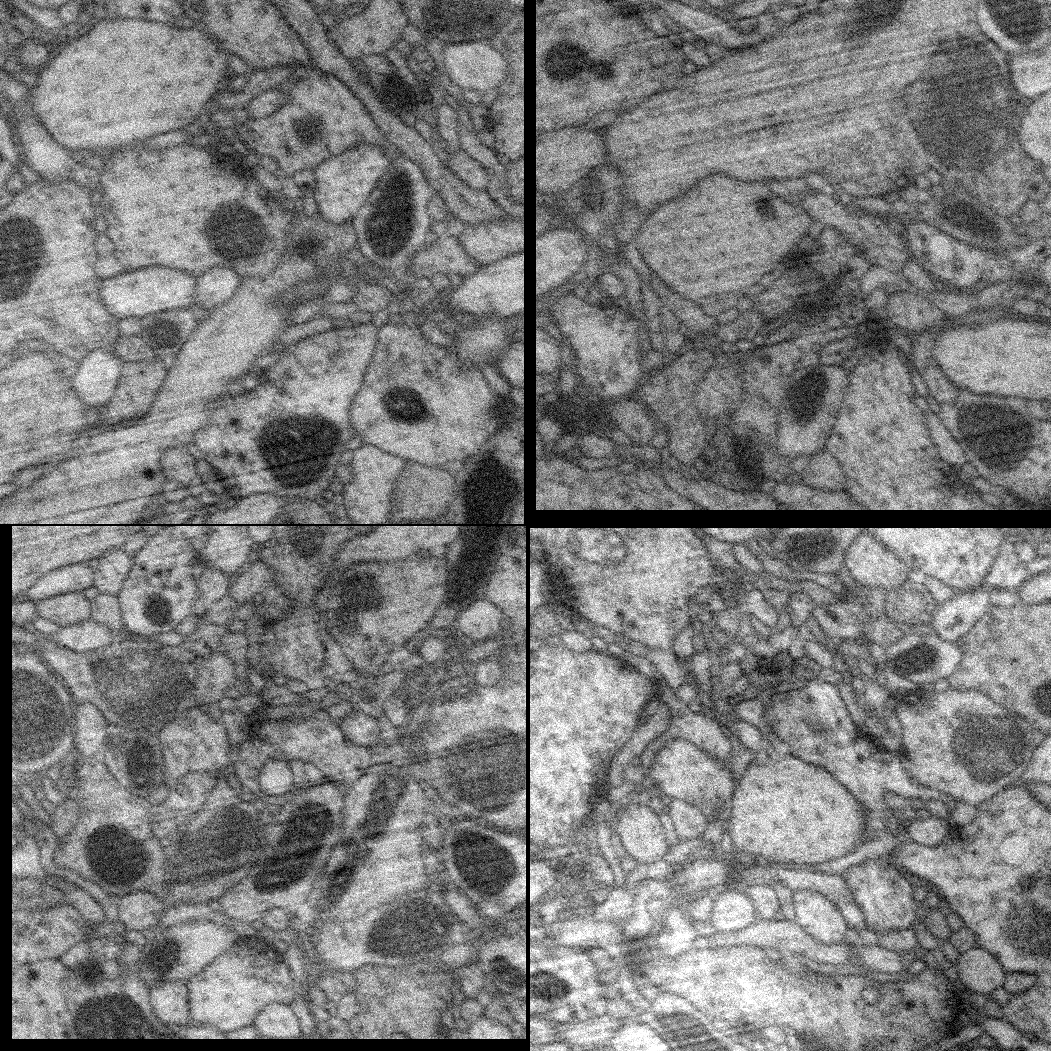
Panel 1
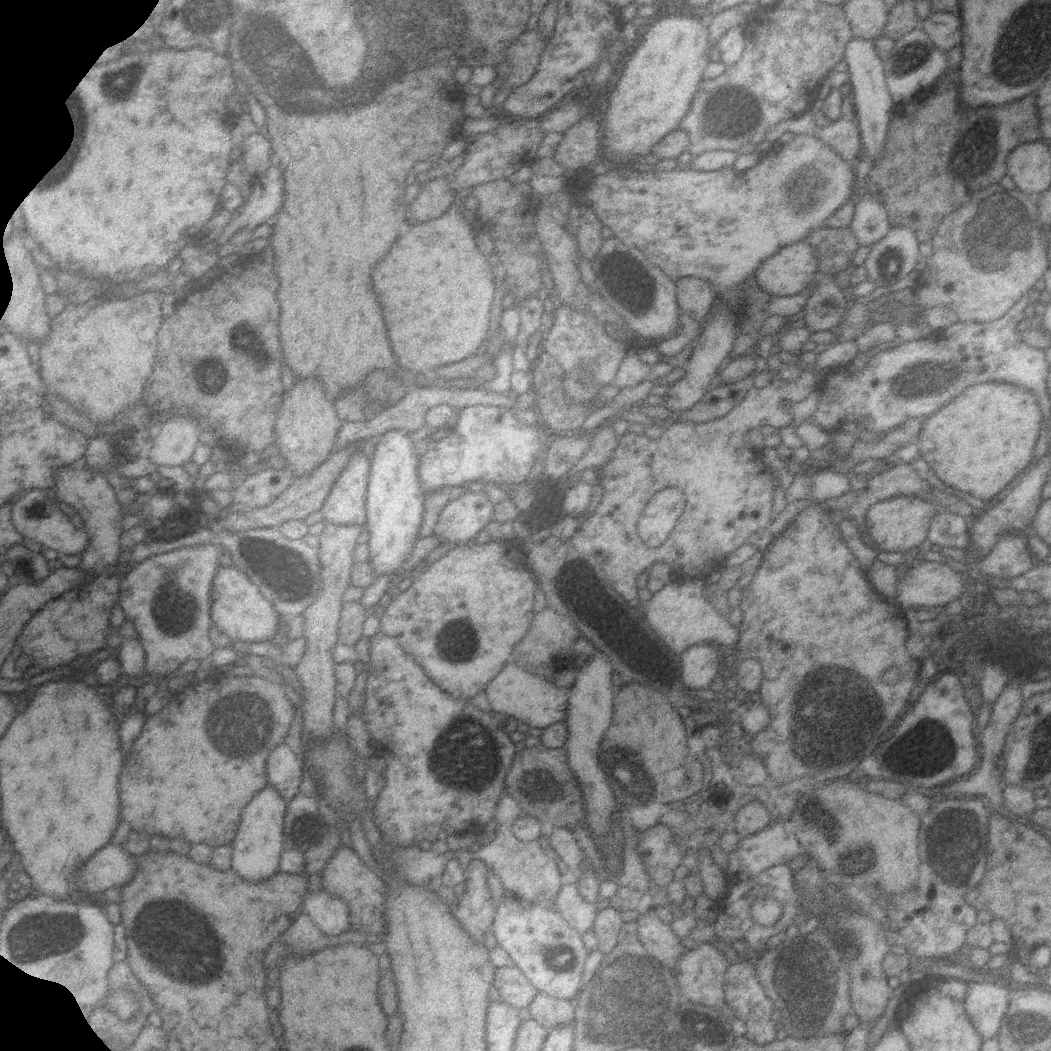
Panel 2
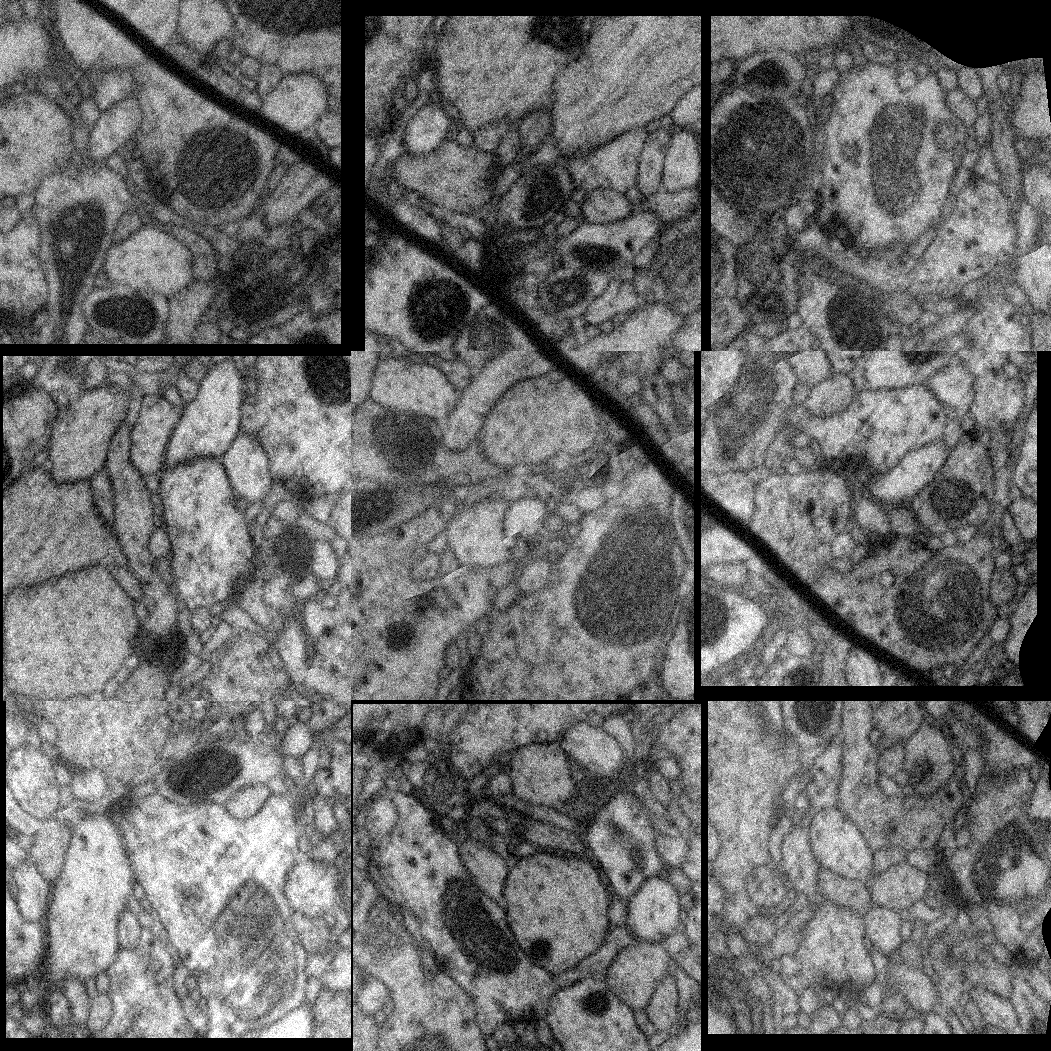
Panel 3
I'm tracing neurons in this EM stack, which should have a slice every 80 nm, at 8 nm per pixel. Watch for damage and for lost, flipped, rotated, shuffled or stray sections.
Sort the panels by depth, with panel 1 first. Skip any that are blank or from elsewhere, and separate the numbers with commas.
1, 2, 3

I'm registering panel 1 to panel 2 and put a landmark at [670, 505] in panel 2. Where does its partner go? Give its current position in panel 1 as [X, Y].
[608, 549]

